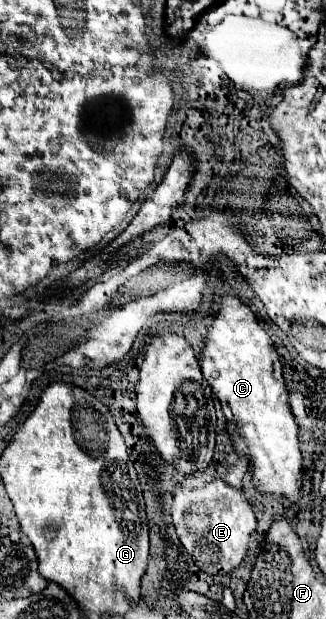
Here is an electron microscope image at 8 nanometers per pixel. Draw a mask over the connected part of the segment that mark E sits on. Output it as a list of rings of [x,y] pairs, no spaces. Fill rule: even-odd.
[[[214,479],[200,489],[176,489],[172,521],[184,549],[208,575],[228,575],[236,569],[244,561],[250,535],[256,529],[256,513],[242,489],[222,479]]]

